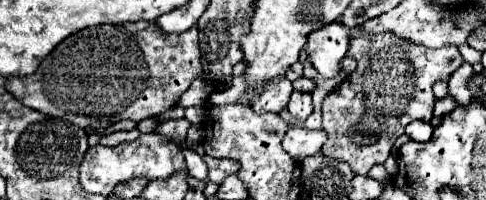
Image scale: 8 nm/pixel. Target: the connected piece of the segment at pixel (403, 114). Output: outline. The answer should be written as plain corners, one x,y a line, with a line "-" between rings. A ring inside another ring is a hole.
359,28
351,30
351,42
349,42
349,56
357,60
357,70
349,74
341,86
337,86
331,94
325,96
323,100
323,130
327,132
327,142
321,148
321,154
347,162
353,174
367,174
371,166
383,164
387,156
393,150
393,140
397,140
401,134
405,134
405,126
413,120
423,120
429,122
433,116
433,84
437,80
449,80
449,76
463,64
463,56
459,54
457,46
445,46
445,48
423,48
415,46
413,42
399,42
395,34
379,34
379,38
359,38
-
351,122
363,122
363,130
383,130
383,138
375,146
351,146
347,142
347,126

